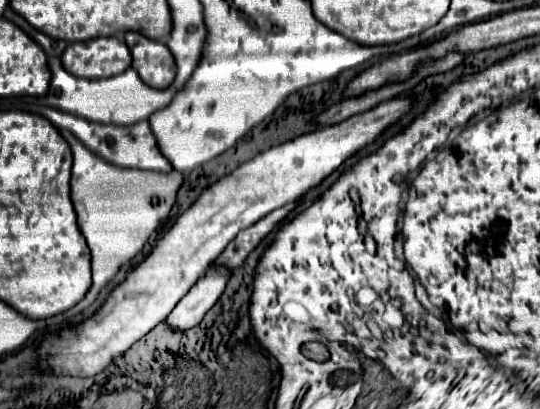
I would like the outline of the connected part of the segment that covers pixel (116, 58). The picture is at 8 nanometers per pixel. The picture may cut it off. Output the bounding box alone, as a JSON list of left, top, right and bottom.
[61,38,131,78]

